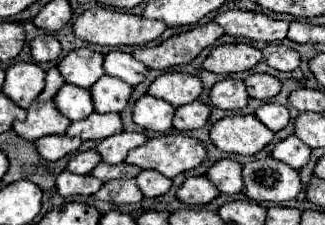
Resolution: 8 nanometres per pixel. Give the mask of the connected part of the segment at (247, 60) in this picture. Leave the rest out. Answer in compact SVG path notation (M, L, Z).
M224 44L210 52L204 60L204 68L216 74L236 74L246 72L262 62L262 52L250 44Z

